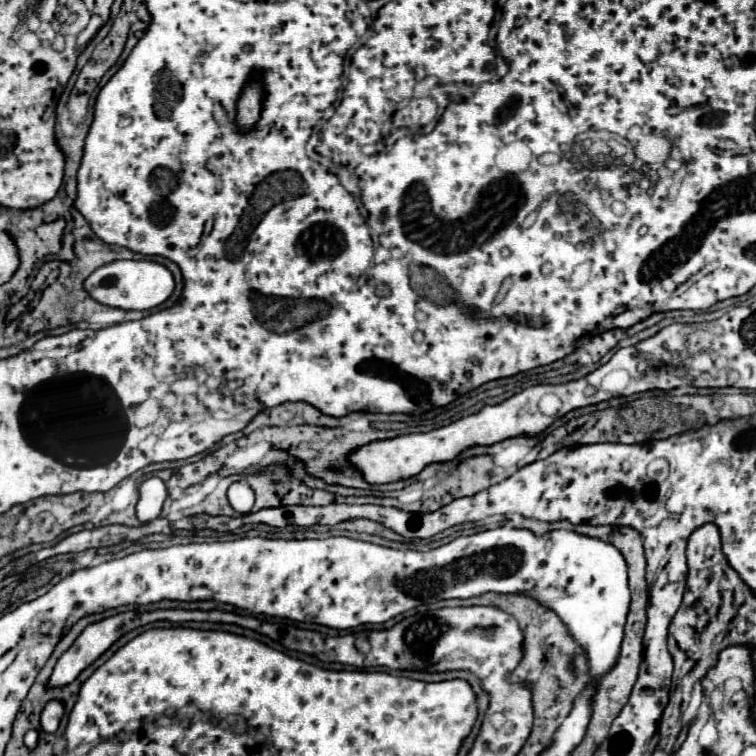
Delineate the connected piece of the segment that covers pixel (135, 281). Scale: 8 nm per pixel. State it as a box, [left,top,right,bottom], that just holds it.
[85,260,173,310]

